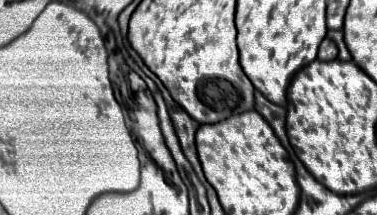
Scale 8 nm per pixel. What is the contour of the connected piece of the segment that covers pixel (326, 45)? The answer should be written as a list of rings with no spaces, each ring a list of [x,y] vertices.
[[[324,39],[322,43],[320,43],[320,49],[318,49],[318,59],[320,61],[332,61],[332,59],[336,59],[338,57],[338,47],[336,47],[336,43],[332,41],[332,39]]]

